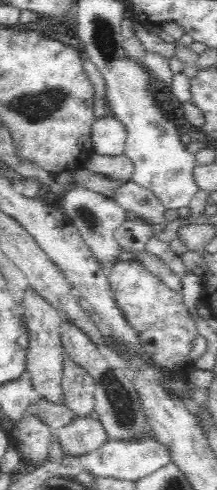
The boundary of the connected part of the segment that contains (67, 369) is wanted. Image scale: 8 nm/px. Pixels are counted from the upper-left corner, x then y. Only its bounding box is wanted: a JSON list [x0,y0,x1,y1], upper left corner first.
[62,353,94,416]

